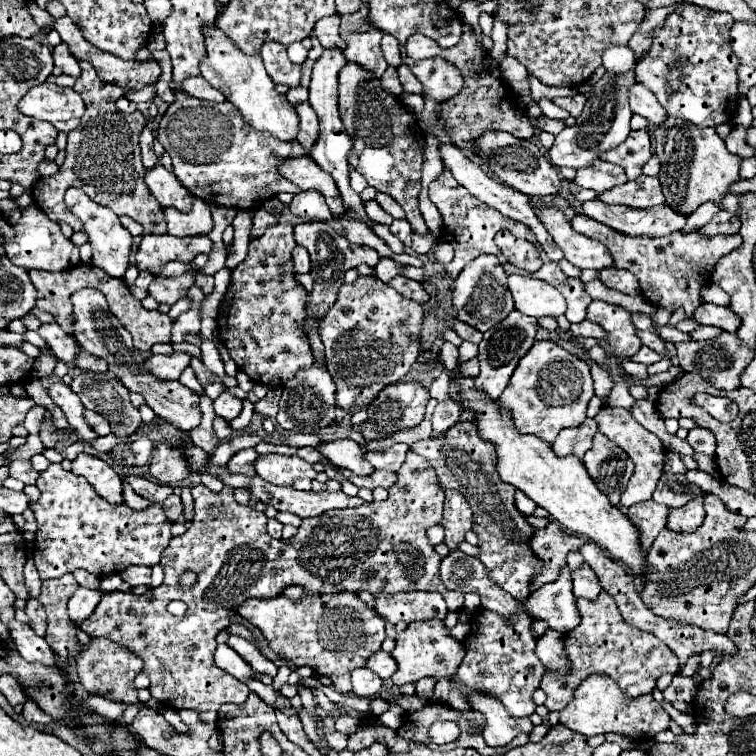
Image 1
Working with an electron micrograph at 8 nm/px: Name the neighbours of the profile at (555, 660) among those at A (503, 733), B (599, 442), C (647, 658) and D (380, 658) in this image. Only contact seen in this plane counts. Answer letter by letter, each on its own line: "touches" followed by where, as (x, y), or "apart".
A: apart
B: apart
C: touches (567, 658)
D: apart

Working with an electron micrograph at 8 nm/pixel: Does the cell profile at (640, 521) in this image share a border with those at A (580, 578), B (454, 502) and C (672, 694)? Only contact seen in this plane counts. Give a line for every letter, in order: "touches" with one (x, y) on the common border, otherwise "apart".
A: apart
B: apart
C: apart

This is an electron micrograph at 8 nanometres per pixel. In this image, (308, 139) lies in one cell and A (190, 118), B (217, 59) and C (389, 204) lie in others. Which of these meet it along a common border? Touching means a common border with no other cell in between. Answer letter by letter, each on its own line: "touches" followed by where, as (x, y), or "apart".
A: touches (301, 145)
B: touches (298, 121)
C: apart

